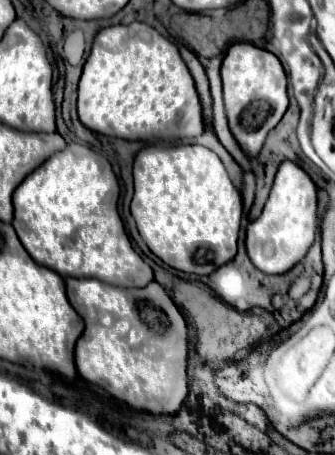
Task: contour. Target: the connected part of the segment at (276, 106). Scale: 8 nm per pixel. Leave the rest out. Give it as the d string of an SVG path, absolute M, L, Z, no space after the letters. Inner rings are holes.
M233 43L227 49L227 55L221 65L223 79L223 101L225 113L231 125L231 131L249 157L257 157L267 133L281 121L283 113L289 107L287 97L287 77L281 67L281 61L251 43ZM255 133L255 135L251 135Z

